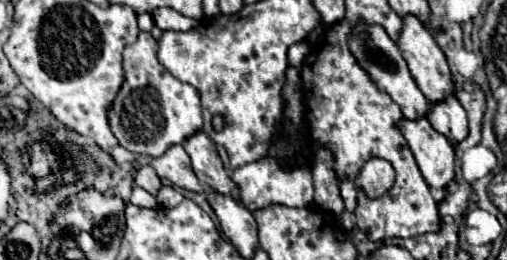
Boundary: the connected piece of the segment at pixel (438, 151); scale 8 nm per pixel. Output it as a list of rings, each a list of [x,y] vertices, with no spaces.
[[[400,119],[396,125],[408,141],[424,181],[430,187],[446,189],[454,179],[454,147],[444,135],[440,135],[428,119]]]

